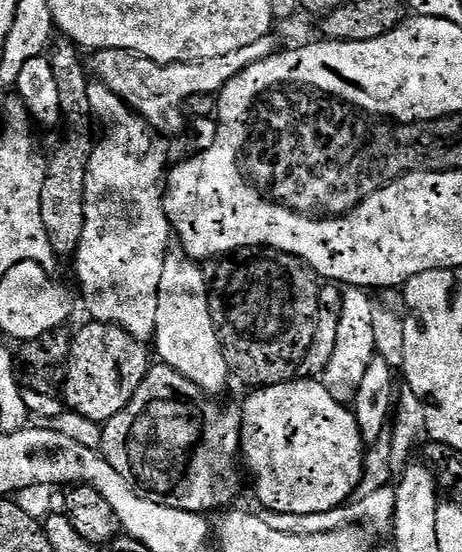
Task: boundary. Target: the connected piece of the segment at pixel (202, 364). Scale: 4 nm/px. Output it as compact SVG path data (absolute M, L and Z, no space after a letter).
M179 248L169 249L164 261L162 280L158 284L158 320L154 354L161 363L174 368L186 380L198 384L198 388L209 396L217 396L228 386L230 371L218 332L214 328L212 309L208 303L210 282L199 270L197 263Z

